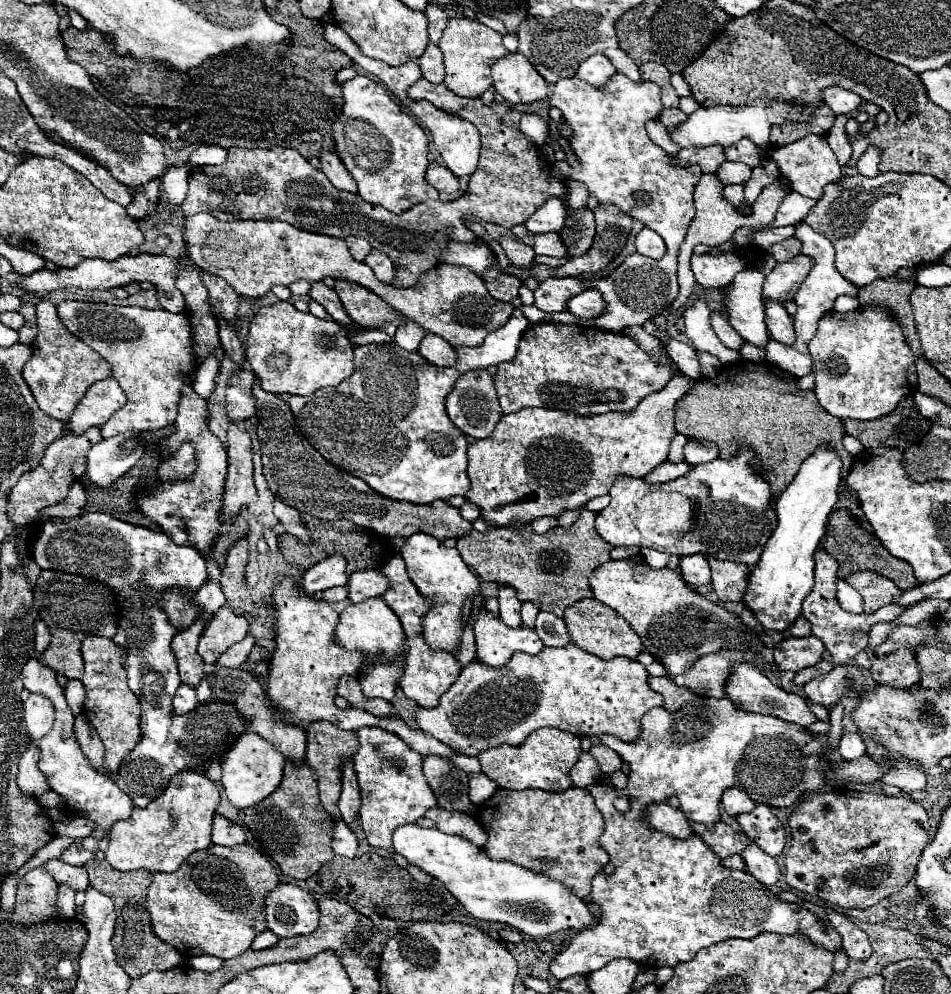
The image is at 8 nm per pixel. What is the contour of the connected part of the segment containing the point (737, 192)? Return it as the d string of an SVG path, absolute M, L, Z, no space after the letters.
M743 184L725 186L725 188L723 188L723 196L725 196L725 200L729 200L735 208L739 208L739 204L745 202L745 198L743 198Z

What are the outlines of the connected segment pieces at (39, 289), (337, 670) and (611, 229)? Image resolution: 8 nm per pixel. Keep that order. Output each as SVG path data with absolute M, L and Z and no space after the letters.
M137 254L137 256L121 256L113 262L109 260L101 260L101 258L85 258L79 262L79 266L75 268L59 268L59 270L47 270L41 268L29 276L23 278L23 288L39 298L45 298L49 292L53 290L61 290L61 288L85 288L85 290L107 290L113 286L125 286L129 282L151 282L157 290L157 298L161 308L169 310L169 312L183 312L185 310L185 298L181 298L181 292L177 290L173 278L177 278L177 262L181 262L181 258L171 258L167 254Z
M281 578L279 582L275 582L273 598L275 598L275 606L277 606L277 616L275 616L277 646L271 656L265 692L267 692L269 706L277 714L281 714L281 718L285 718L287 722L293 722L293 726L303 726L303 728L307 728L309 722L319 722L319 720L327 720L327 722L339 726L341 730L355 730L361 726L379 726L389 732L395 732L399 738L403 738L403 742L409 748L419 752L423 758L425 756L449 758L449 762L453 762L457 768L461 768L469 776L477 774L481 770L477 758L455 754L449 746L441 744L437 738L433 738L421 730L417 730L417 732L411 730L399 718L377 718L359 708L347 708L347 710L337 708L333 702L333 684L337 684L337 680L341 676L357 674L361 668L359 652L349 652L349 650L341 648L339 644L335 644L333 630L335 630L339 614L327 602L315 600L315 598L307 596L303 590L299 590L291 582L291 578Z
M599 204L595 208L595 222L597 222L597 234L593 238L593 244L591 248L587 250L587 254L579 256L579 258L571 258L567 260L563 266L557 266L557 268L551 268L551 266L545 266L545 264L535 264L531 270L513 270L511 266L505 268L505 272L509 274L515 274L517 278L529 278L529 276L535 276L539 280L549 280L549 278L565 278L565 276L579 276L579 274L585 274L585 272L599 272L603 270L625 246L627 242L627 236L631 232L631 222L633 218L629 214L625 214L623 210L619 210L617 206L603 206Z

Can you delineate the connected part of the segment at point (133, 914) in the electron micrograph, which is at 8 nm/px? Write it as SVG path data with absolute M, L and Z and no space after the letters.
M97 858L85 864L89 872L89 882L95 890L107 894L115 902L117 912L117 924L113 934L113 948L117 956L117 964L131 976L139 978L151 970L171 970L183 962L183 956L167 942L155 936L149 920L149 912L145 910L145 896L147 888L151 884L151 872L145 870L133 870L133 872L119 872L113 866L109 866L105 860L99 862Z

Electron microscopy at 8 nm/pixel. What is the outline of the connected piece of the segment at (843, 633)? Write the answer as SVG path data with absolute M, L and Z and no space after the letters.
M819 548L815 552L815 586L809 592L809 596L803 600L803 616L811 622L813 634L823 640L825 648L831 652L831 656L837 664L845 664L847 660L855 658L855 654L865 650L867 634L873 624L891 622L891 620L899 618L901 612L903 612L903 606L899 606L899 604L887 604L885 608L879 608L871 616L867 616L867 614L855 616L855 614L845 612L837 602L837 560L831 554L827 554L823 548Z

